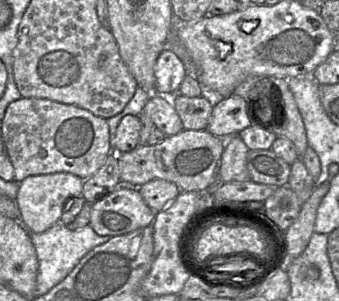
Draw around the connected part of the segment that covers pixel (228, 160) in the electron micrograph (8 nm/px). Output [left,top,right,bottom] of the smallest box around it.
[218,135,250,183]

